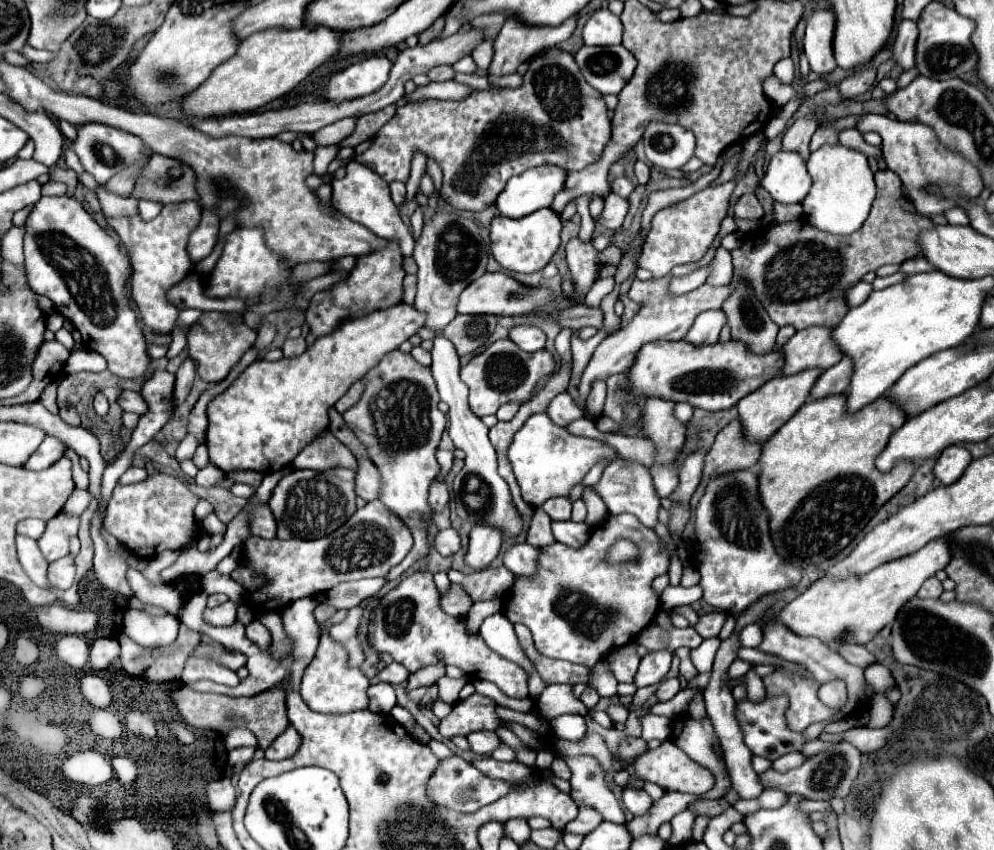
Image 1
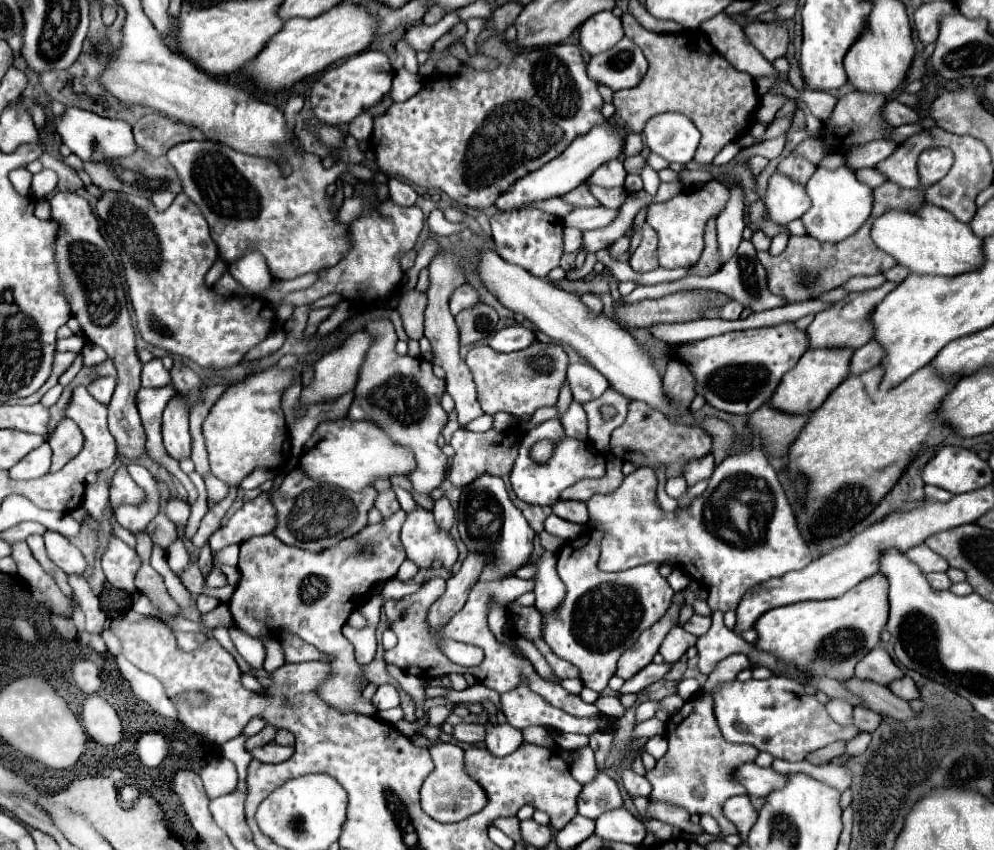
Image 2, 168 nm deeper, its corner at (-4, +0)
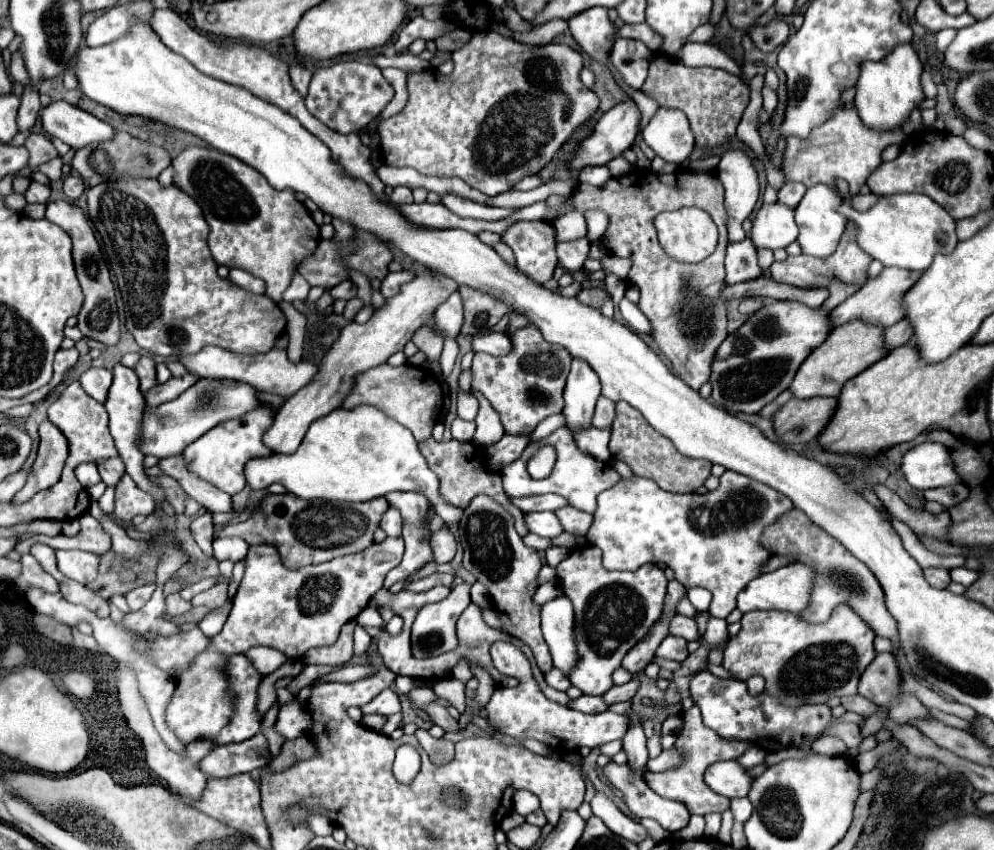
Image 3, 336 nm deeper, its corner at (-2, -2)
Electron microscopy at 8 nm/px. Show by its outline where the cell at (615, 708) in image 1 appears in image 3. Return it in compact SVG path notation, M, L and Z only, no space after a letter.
M581 695L577 699L571 699L567 707L575 709L575 711L583 711L583 713L601 713L607 709L603 699L595 697L595 695Z

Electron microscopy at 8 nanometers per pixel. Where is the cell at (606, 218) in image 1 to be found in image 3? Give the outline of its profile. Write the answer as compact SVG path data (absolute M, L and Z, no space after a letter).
M571 211L561 215L559 219L553 221L555 227L555 241L563 243L563 241L575 241L579 237L585 237L587 233L587 223L583 219L583 213L579 211Z

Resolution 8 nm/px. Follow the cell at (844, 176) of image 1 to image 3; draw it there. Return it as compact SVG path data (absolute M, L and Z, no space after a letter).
M815 185L815 187L807 189L805 197L801 199L799 207L795 209L795 221L797 221L797 227L799 227L797 243L801 245L801 251L805 255L829 257L837 249L837 243L839 243L839 239L845 231L845 217L841 217L835 211L841 203L843 201L837 197L837 193L827 185Z

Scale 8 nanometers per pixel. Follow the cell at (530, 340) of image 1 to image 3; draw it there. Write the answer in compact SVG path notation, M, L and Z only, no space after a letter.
M487 333L475 337L471 341L471 349L475 353L489 353L489 355L507 355L511 351L511 339L505 333Z

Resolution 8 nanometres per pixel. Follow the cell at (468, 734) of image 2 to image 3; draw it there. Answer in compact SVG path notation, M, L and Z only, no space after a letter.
M433 701L433 703L429 703L427 707L425 707L425 713L427 713L427 717L435 723L435 725L439 725L439 727L443 727L445 731L455 731L455 729L459 729L459 723L449 715L449 711L447 711L447 707L443 707L443 705L439 705L437 701Z

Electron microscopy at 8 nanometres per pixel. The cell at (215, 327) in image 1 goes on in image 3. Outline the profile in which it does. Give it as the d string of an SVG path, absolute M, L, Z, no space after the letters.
M121 177L107 183L107 193L103 193L103 185L91 187L87 191L87 201L89 217L103 239L111 271L123 295L125 327L139 347L151 355L163 357L197 353L205 345L217 345L247 355L267 353L275 347L275 341L287 327L283 311L267 295L247 293L229 279L217 275L217 263L207 247L209 225L193 197L183 193L177 185L163 187L157 179Z

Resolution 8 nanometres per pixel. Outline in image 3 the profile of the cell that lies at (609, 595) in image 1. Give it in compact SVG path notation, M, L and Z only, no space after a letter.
M583 547L571 551L567 559L563 559L557 567L557 579L561 581L565 595L571 599L575 607L575 639L579 659L569 675L569 681L587 695L603 695L613 687L613 671L621 665L625 653L647 635L651 625L661 617L665 593L667 593L667 579L663 569L657 565L641 565L637 571L607 571L601 565L601 549L599 547Z

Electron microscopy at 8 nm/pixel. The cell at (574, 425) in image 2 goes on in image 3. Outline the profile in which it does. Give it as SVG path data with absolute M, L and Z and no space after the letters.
M591 427L591 429L579 431L575 435L575 443L579 445L579 449L583 449L583 453L593 455L599 461L609 461L611 459L611 453L607 449L609 437L611 437L611 427L605 427L605 429Z

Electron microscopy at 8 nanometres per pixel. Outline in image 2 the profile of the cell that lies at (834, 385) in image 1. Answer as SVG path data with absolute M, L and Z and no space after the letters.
M869 341L865 347L857 349L851 357L851 367L849 367L849 375L861 375L865 371L869 371L871 367L879 365L881 361L881 347L873 341Z

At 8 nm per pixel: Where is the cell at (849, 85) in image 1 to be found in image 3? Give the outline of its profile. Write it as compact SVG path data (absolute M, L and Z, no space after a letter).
M853 107L839 109L831 119L827 119L823 125L815 127L807 139L789 137L787 147L783 153L781 169L785 173L785 181L791 183L803 183L805 187L813 187L819 183L825 183L833 189L837 189L839 179L847 183L847 195L855 197L859 189L865 185L867 177L881 165L881 151L889 145L903 145L905 133L895 131L873 131L859 119L857 111Z

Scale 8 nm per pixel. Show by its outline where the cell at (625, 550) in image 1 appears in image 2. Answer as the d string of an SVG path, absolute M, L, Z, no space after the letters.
M751 449L747 453L735 453L725 457L709 479L709 487L701 497L697 497L685 511L663 511L655 503L657 477L651 467L639 467L627 475L621 487L609 495L593 495L587 501L591 519L595 519L597 529L603 529L599 569L601 571L625 571L643 563L677 563L683 571L697 583L709 589L711 611L731 611L737 609L743 595L757 583L781 577L789 571L807 567L811 563L809 547L803 543L793 507L785 497L785 491L777 479L777 473L761 449Z

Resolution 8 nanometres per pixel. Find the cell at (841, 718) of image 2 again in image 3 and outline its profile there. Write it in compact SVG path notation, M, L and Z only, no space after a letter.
M837 723L827 733L837 735L839 739L843 739L845 745L847 745L847 749L857 749L861 745L861 741L863 741L861 729L855 723Z

